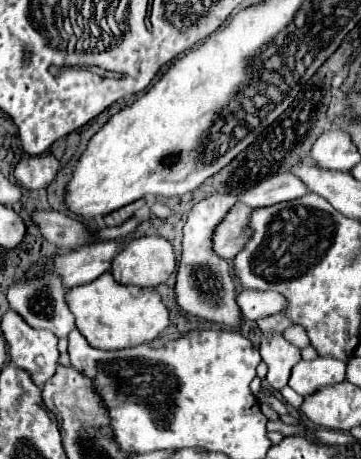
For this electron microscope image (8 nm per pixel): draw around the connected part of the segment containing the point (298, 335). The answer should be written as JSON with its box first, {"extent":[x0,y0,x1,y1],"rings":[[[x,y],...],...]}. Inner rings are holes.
{"extent":[285,326,307,348],"rings":[[[289,326],[287,330],[285,330],[285,336],[293,342],[293,344],[297,344],[299,348],[305,348],[307,346],[307,334],[305,334],[305,330],[301,328],[301,326]]]}

